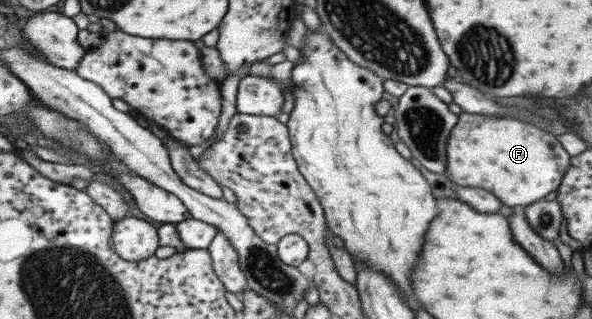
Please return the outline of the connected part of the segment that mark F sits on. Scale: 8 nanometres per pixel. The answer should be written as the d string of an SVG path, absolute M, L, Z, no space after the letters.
M460 112L445 145L444 175L461 187L480 187L507 207L523 207L543 200L561 183L570 158L548 133L516 119Z

